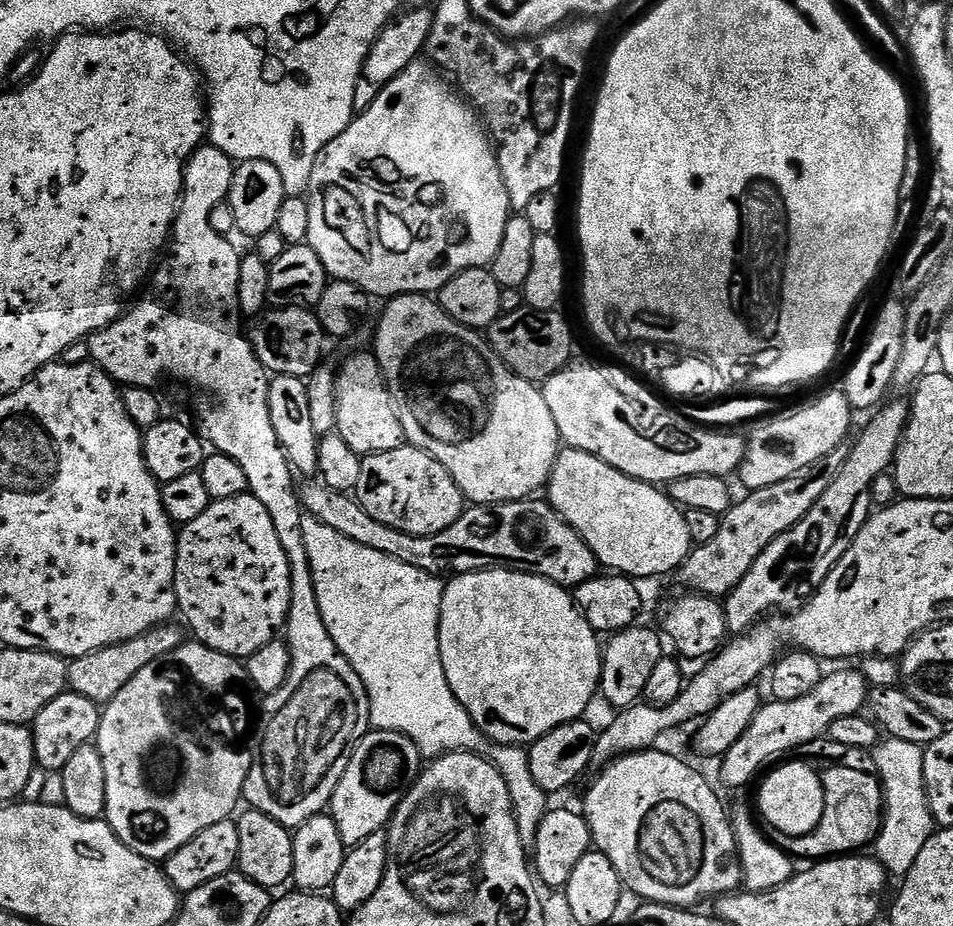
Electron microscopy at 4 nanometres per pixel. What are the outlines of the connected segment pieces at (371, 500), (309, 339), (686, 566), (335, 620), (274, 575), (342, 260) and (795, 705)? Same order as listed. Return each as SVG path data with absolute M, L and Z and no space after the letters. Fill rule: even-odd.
M401 446L361 459L362 475L355 490L356 501L378 522L386 522L394 530L415 536L429 536L454 526L464 513L466 501L460 488L450 478L446 466L421 448Z
M277 308L268 310L255 321L250 331L252 349L267 368L269 373L277 376L311 377L317 368L321 367L324 356L324 340L326 333L322 322L315 311L310 308Z
M851 443L839 444L834 450L830 450L830 454L826 454L826 458L810 462L810 466L798 470L798 474L790 474L790 478L782 478L782 482L774 482L774 486L749 491L745 500L737 499L720 517L718 534L714 534L714 539L695 545L680 565L678 577L688 587L685 589L695 590L702 596L727 597L734 586L738 586L738 582L746 578L758 554L762 554L762 550L766 550L766 546L770 546L770 542L774 542L778 534L786 534L790 526L806 518L810 506L814 506L814 502L818 502L818 498L826 494L830 482L838 478L838 470L842 470L846 458L850 458L851 449Z
M305 515L302 522L302 542L306 542L306 558L310 558L314 594L317 595L322 622L326 622L334 646L338 646L350 666L354 666L358 678L362 678L362 686L366 686L370 702L369 725L378 732L397 732L410 738L424 758L439 758L449 752L475 752L489 760L498 774L502 774L506 790L510 790L512 813L522 846L526 850L535 849L538 826L542 826L542 818L550 810L550 796L530 774L528 748L519 744L494 744L484 737L478 726L474 726L462 702L458 702L454 690L450 690L450 682L446 682L440 653L440 615L445 581L426 570L418 570L418 566L398 562L398 558L378 554L378 550L370 550L367 546L358 546L358 542L350 542L350 538L338 534L338 530L331 526L322 526L322 522L310 515Z
M245 494L238 498L213 500L205 512L198 514L198 518L194 518L194 522L183 525L179 529L176 542L176 603L179 615L181 617L184 615L188 619L188 624L192 627L193 634L196 635L193 637L210 650L218 650L227 656L247 658L254 655L258 650L262 650L262 646L266 646L272 640L277 639L279 632L276 631L279 628L281 631L287 625L288 611L292 605L290 602L290 566L286 558L286 550L282 550L282 542L278 542L274 522L270 522L270 514L266 514L266 506L262 506L262 502L258 502L258 498Z
M417 58L412 64L406 66L401 73L398 73L393 80L385 86L381 93L375 98L372 105L365 112L359 113L353 119L352 125L346 130L342 130L342 134L338 134L338 138L334 138L334 142L330 142L322 150L322 154L318 154L318 158L314 162L314 174L310 174L310 186L307 193L308 209L310 210L310 230L308 231L307 243L314 250L314 254L318 254L318 258L322 258L322 266L327 270L332 280L345 280L354 286L358 286L362 291L367 292L369 297L384 296L383 298L391 298L394 296L407 296L409 294L436 294L441 288L446 286L446 282L450 282L450 278L454 278L458 274L462 274L471 268L488 268L492 263L492 259L498 254L498 246L502 246L502 233L506 231L506 222L510 213L513 211L510 206L510 198L506 194L506 182L502 182L502 170L496 161L496 149L477 113L457 93L454 91L453 85L427 59Z
M848 666L841 668L844 668L841 672L829 671L820 679L818 686L810 690L810 694L794 698L794 702L769 699L761 703L746 734L742 734L742 738L738 738L738 742L734 742L734 746L730 746L728 753L719 761L721 782L728 788L744 788L773 763L771 760L775 756L784 756L803 744L815 745L817 740L827 737L830 726L838 718L857 715L867 705L870 685L863 671L851 672Z

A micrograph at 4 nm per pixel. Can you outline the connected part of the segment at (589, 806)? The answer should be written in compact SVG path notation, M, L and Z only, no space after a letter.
M645 750L643 752L631 752L629 756L621 756L619 760L612 761L603 769L604 772L588 788L584 796L584 808L582 815L592 832L592 843L599 851L604 852L614 862L614 870L618 870L620 881L629 893L637 892L644 902L653 904L672 904L675 908L692 908L700 906L703 900L711 901L713 898L726 896L741 887L740 875L740 851L736 849L736 830L732 827L729 809L724 809L722 801L716 797L712 784L696 768L691 768L684 760L671 756L668 752L656 752L657 750Z

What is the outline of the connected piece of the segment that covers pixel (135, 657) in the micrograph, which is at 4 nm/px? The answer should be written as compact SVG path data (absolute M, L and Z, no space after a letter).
M172 622L159 624L157 628L152 628L138 638L130 638L121 644L106 646L102 650L82 654L82 658L77 660L68 661L68 688L82 694L82 698L90 698L90 702L107 706L114 698L118 698L122 686L126 686L126 682L130 682L134 674L146 670L150 662L166 658L166 654L178 650L181 644L185 643L186 636L183 636L174 625Z

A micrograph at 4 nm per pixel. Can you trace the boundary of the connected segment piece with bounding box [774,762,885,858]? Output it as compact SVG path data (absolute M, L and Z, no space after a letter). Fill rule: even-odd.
M840 762L837 763L835 766L828 766L832 768L823 769L820 781L822 782L822 790L824 791L824 809L822 810L822 822L818 822L818 826L814 831L812 831L810 834L806 834L805 836L781 836L777 835L775 837L774 843L780 847L784 852L787 852L789 856L793 858L799 858L799 856L816 856L812 858L835 858L837 856L842 856L845 854L856 854L859 853L861 850L867 849L864 848L873 843L877 837L877 833L880 831L881 828L881 819L882 819L882 809L885 805L885 799L882 795L881 791L881 783L877 779L875 775L871 771L863 772L860 768L847 768L845 765L846 763Z

